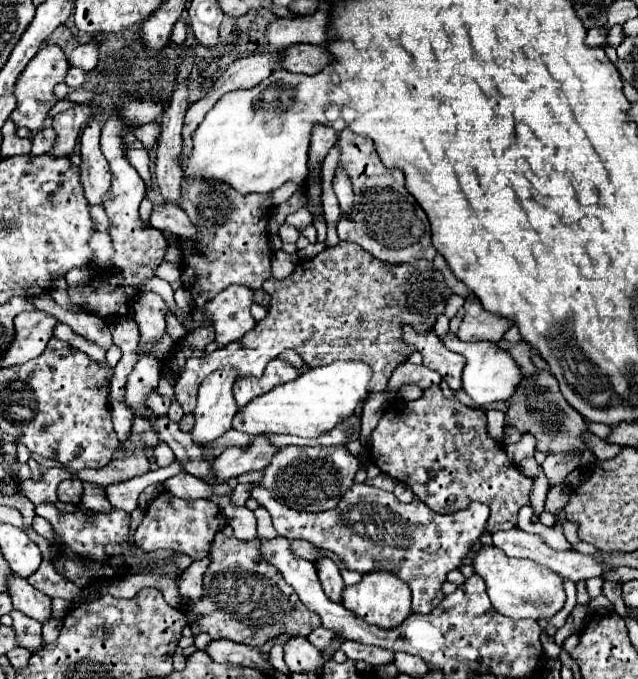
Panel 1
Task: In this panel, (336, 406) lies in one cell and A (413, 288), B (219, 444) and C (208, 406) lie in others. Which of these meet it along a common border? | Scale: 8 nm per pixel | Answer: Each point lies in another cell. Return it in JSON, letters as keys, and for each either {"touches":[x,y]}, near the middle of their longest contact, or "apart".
{"A":{"touches":[349,360]},"B":{"touches":[242,431]},"C":{"touches":[232,417]}}

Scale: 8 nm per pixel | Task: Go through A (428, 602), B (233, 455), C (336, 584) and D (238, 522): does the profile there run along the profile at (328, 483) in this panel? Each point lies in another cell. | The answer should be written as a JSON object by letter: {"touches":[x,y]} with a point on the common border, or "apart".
{"A":{"touches":[303,510]},"B":{"touches":[271,460]},"C":"apart","D":"apart"}

